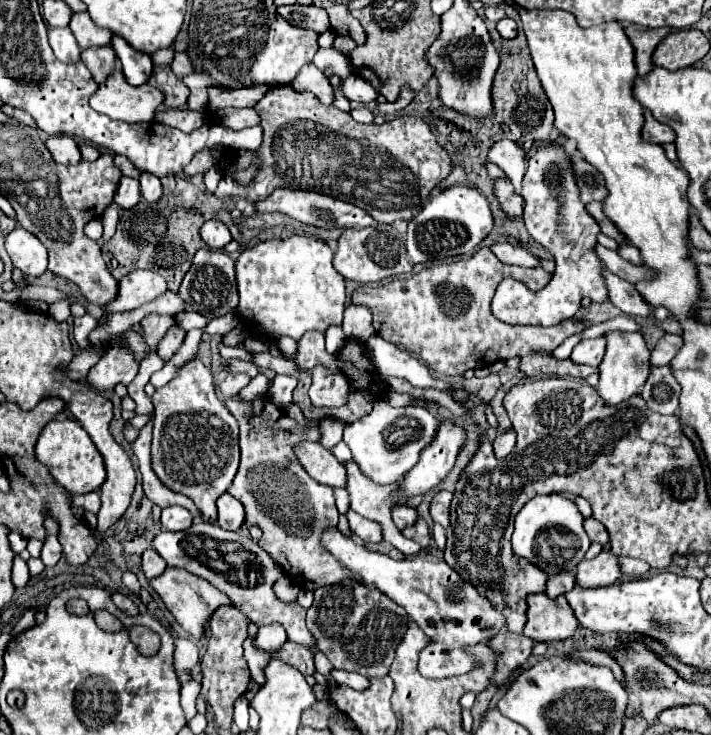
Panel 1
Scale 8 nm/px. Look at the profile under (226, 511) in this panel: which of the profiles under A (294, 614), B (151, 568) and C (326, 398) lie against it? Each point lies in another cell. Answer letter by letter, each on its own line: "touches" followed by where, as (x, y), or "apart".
A: touches (224, 528)
B: apart
C: apart

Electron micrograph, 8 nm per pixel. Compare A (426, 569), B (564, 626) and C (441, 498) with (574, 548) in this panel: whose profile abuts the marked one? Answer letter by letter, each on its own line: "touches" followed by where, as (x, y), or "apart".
A: apart
B: apart
C: apart

